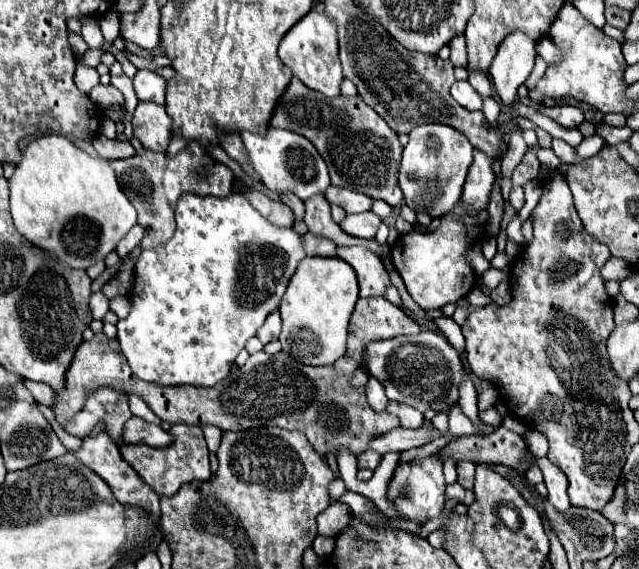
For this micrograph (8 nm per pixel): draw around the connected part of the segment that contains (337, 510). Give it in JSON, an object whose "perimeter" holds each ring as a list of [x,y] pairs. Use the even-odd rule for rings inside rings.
{"perimeter":[[[329,504],[329,508],[325,508],[325,512],[317,516],[319,534],[335,538],[345,526],[349,526],[351,516],[353,512],[347,504]]]}

